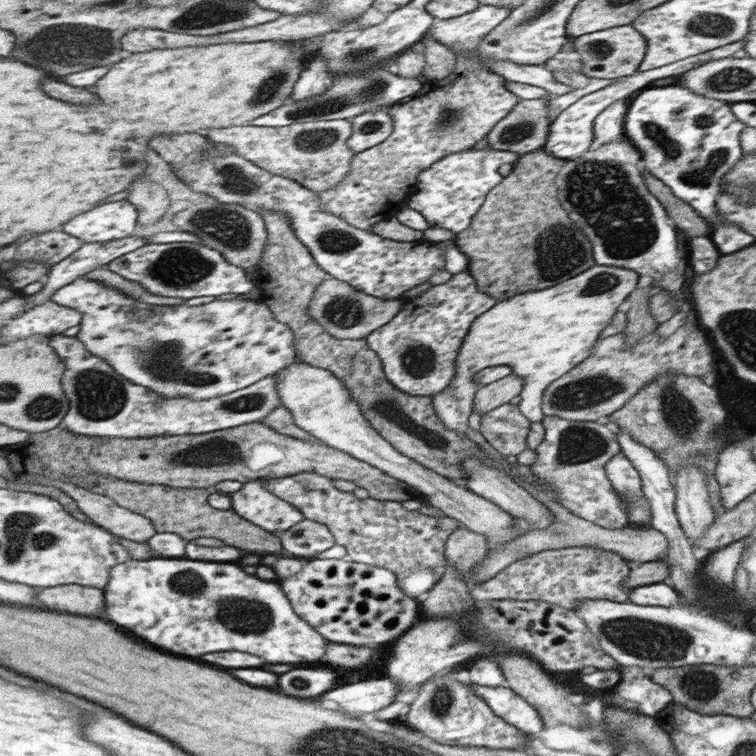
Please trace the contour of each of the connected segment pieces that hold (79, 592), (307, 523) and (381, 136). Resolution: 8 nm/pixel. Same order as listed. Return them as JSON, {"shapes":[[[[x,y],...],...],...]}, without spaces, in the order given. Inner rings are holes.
{"shapes":[[[[78,584],[44,588],[40,590],[38,596],[52,610],[74,612],[74,614],[84,614],[84,616],[98,616],[106,606],[104,590],[90,588],[90,586],[78,586]]],[[[306,519],[289,531],[280,531],[285,550],[301,558],[314,557],[336,544],[332,532],[322,522]]],[[[390,107],[372,109],[352,119],[354,131],[350,136],[350,144],[354,144],[354,154],[384,143],[393,134],[394,118],[388,112]]]]}

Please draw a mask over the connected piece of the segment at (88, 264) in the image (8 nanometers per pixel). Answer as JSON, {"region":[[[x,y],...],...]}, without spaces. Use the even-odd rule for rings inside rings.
{"region":[[[134,236],[124,240],[114,240],[114,242],[85,243],[73,256],[52,267],[45,279],[46,288],[38,294],[28,295],[28,303],[42,305],[42,303],[52,301],[56,291],[142,248],[148,244],[148,241],[150,238]]]}

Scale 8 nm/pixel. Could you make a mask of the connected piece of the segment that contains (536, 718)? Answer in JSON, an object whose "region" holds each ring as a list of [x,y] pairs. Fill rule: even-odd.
{"region":[[[473,684],[473,692],[480,695],[502,720],[514,725],[526,735],[538,733],[544,727],[540,713],[510,688],[491,688]]]}

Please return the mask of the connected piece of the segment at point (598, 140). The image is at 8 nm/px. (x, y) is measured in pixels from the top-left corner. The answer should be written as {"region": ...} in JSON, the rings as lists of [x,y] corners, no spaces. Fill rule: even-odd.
{"region":[[[622,98],[606,106],[595,118],[593,124],[594,140],[589,146],[590,150],[600,148],[608,142],[618,142],[624,135],[624,122],[630,98]]]}

